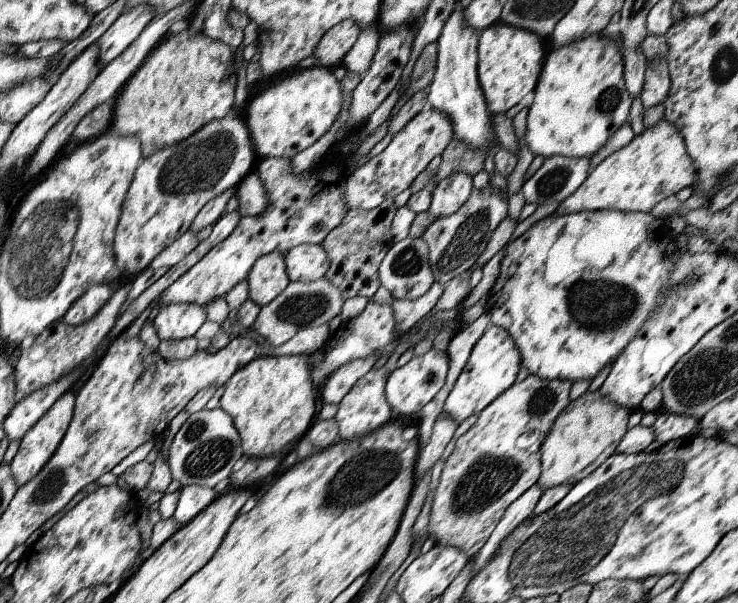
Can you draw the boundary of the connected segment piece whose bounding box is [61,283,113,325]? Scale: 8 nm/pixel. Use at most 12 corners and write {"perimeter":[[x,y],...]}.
{"perimeter":[[106,283],[87,288],[61,319],[69,325],[93,317],[112,296]]}

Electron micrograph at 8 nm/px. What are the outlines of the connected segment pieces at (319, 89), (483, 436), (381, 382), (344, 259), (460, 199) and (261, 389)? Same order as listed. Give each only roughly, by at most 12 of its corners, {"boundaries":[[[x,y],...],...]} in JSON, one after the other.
{"boundaries":[[[316,64],[244,106],[256,159],[292,159],[338,124],[333,70]],[[529,374],[446,459],[428,536],[474,556],[541,475],[571,380]],[[372,367],[339,402],[340,439],[392,419],[389,372]],[[393,199],[350,209],[322,242],[344,301],[372,299],[394,243]],[[450,174],[431,188],[430,214],[453,215],[472,192],[472,177]],[[258,355],[219,407],[244,454],[286,454],[316,414],[310,356]]]}

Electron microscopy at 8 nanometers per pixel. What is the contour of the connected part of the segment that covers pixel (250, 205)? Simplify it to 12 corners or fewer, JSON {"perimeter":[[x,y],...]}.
{"perimeter":[[255,169],[239,182],[236,210],[259,215],[267,190]]}

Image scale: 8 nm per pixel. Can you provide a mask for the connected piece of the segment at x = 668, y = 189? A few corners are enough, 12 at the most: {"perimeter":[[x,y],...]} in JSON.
{"perimeter":[[665,118],[589,173],[554,215],[650,213],[697,166]]}

